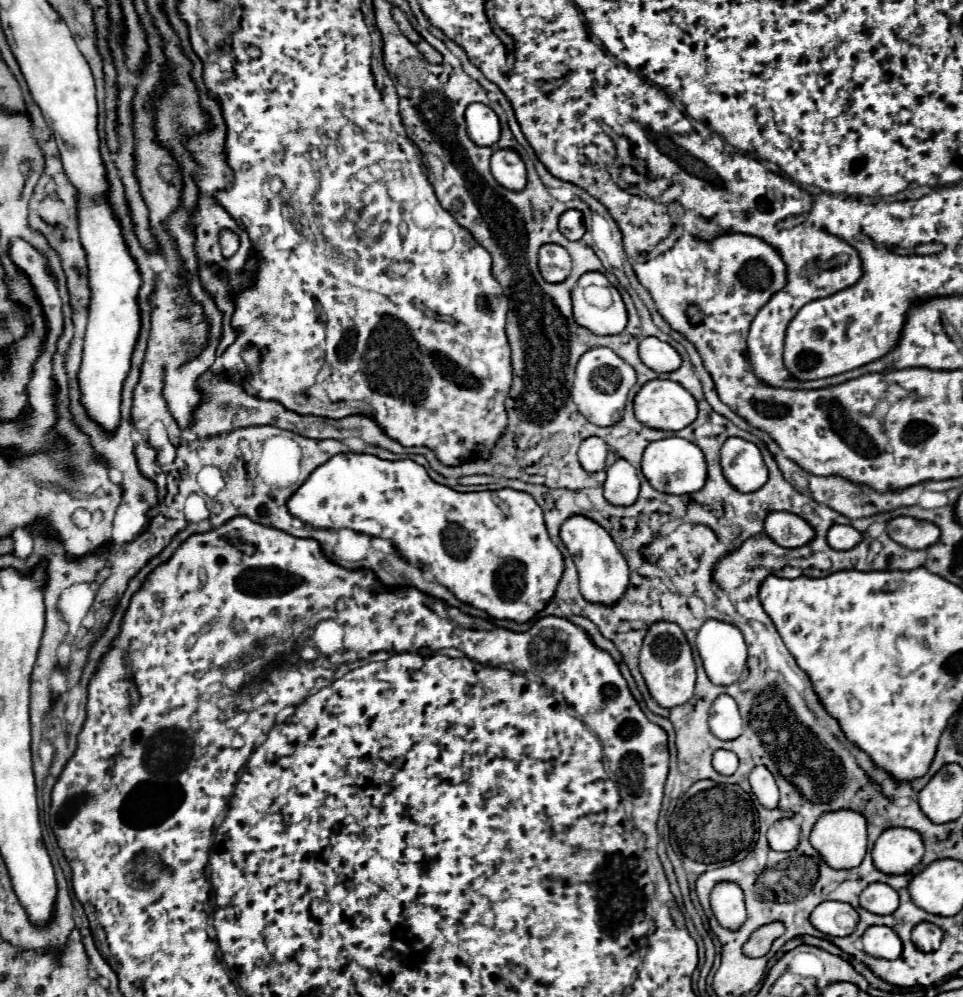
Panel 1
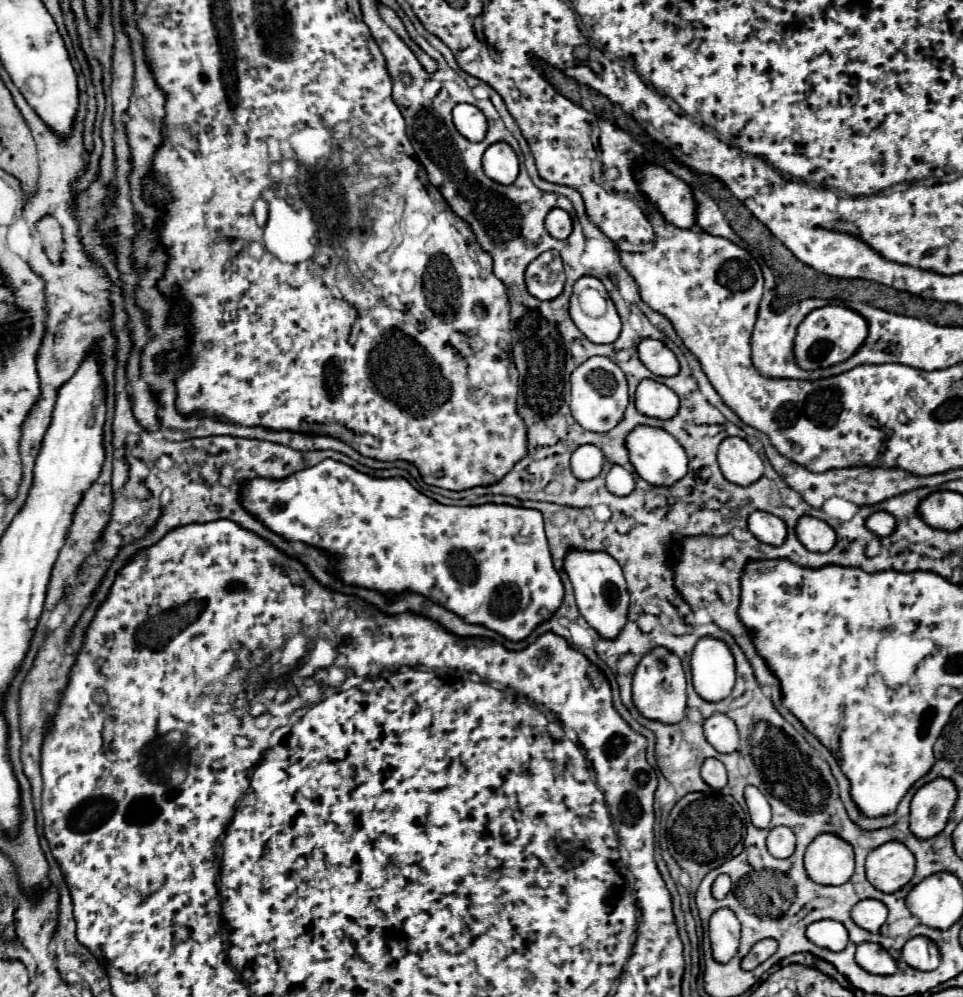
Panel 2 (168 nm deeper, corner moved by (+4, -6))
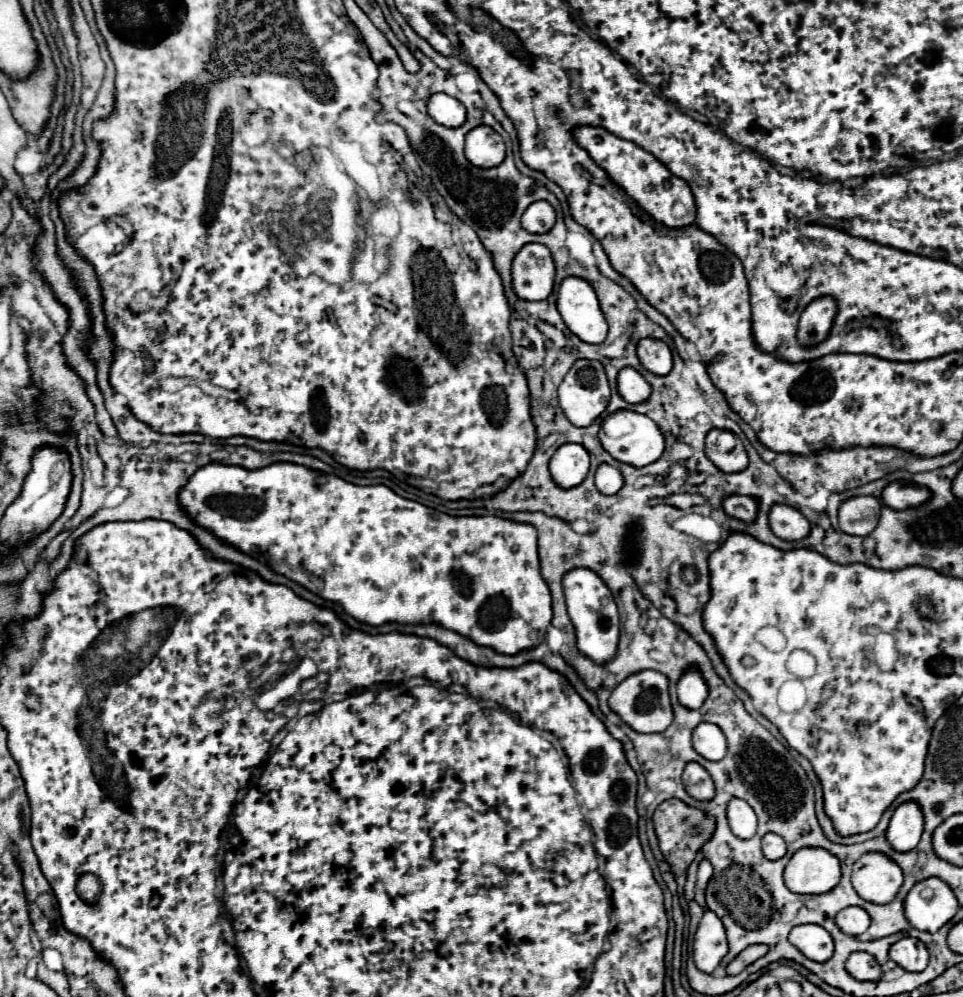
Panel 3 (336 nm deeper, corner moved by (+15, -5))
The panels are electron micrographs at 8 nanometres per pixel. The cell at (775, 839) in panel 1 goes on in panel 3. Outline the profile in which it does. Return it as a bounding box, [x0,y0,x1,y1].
[761,833,785,861]

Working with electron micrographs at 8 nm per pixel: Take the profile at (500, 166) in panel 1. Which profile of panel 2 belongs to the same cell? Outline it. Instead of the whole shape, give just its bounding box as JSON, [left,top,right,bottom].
[482,142,518,184]

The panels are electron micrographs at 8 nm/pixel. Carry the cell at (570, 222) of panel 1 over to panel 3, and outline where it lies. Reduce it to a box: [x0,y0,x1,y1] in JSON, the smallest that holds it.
[521,201,555,233]

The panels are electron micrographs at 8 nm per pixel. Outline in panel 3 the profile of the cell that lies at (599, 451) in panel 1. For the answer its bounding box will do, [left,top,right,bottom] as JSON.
[549,443,589,489]

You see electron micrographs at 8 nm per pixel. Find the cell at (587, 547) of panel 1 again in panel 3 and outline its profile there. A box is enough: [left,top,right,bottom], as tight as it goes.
[563,569,619,665]

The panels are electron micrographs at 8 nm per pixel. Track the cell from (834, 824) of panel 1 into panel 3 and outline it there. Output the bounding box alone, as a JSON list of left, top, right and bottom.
[783,849,839,895]

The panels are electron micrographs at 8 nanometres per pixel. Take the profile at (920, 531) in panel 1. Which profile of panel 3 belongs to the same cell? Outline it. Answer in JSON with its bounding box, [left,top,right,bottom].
[839,495,881,535]

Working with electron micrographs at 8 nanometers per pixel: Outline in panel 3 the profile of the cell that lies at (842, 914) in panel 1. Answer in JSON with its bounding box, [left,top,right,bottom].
[789,925,833,963]

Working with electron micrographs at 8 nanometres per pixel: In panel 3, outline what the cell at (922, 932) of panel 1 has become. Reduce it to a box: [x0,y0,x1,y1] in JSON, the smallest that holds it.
[889,937,929,971]

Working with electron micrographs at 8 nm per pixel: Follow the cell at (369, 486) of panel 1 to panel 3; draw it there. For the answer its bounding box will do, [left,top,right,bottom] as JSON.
[177,463,551,655]

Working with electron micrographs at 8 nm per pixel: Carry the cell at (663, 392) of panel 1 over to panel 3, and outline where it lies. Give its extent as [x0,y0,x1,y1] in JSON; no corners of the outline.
[617,367,651,403]

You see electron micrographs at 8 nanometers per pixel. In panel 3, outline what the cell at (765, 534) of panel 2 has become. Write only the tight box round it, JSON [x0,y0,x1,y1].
[723,495,757,523]

